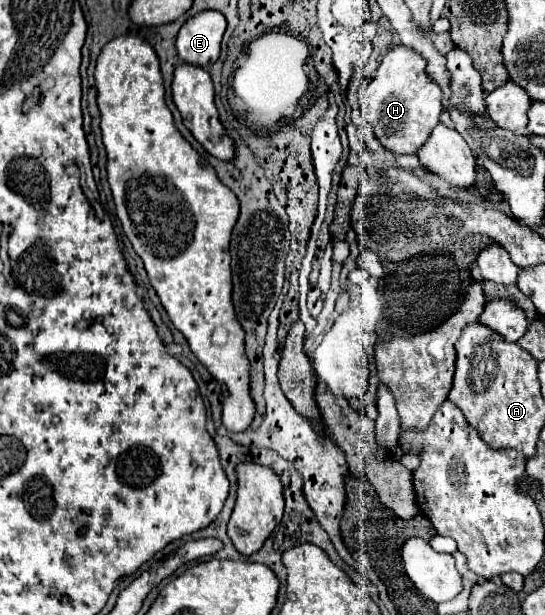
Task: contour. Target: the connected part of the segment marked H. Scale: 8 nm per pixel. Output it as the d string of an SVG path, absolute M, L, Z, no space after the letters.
M404 44L390 46L374 78L360 92L360 114L372 124L380 144L392 154L416 154L440 122L440 112L442 90L426 72L426 58Z

